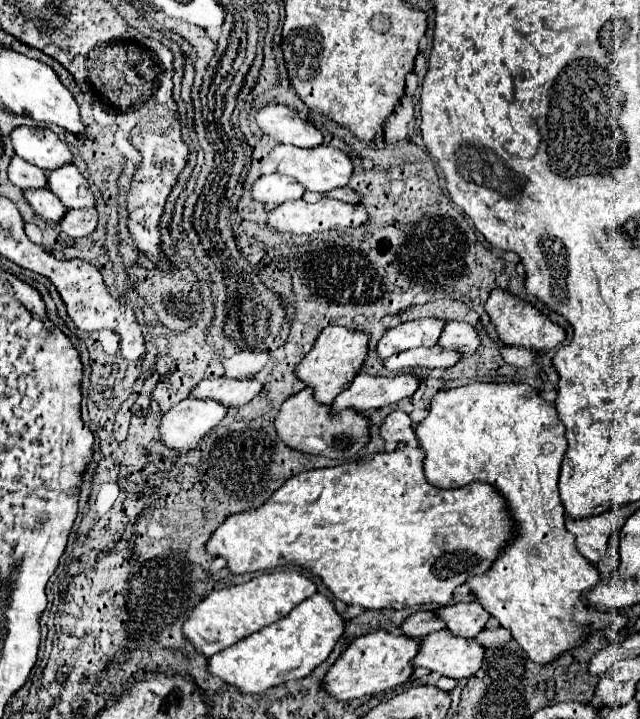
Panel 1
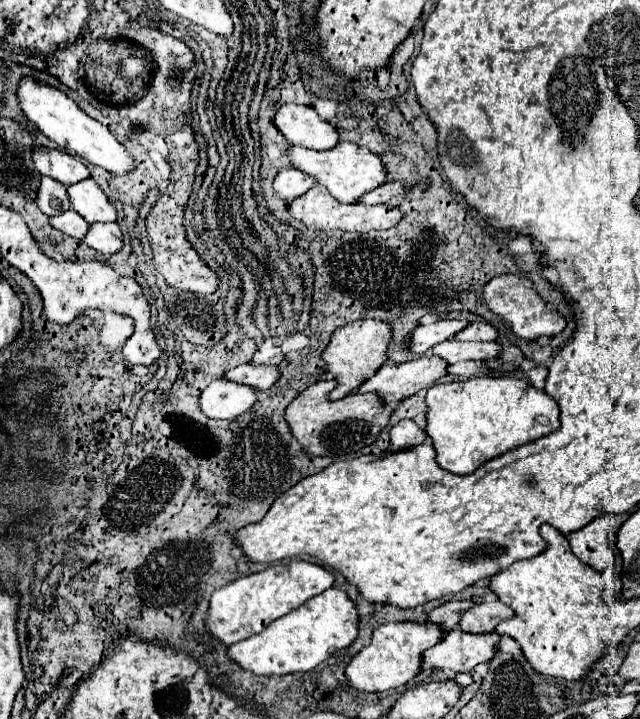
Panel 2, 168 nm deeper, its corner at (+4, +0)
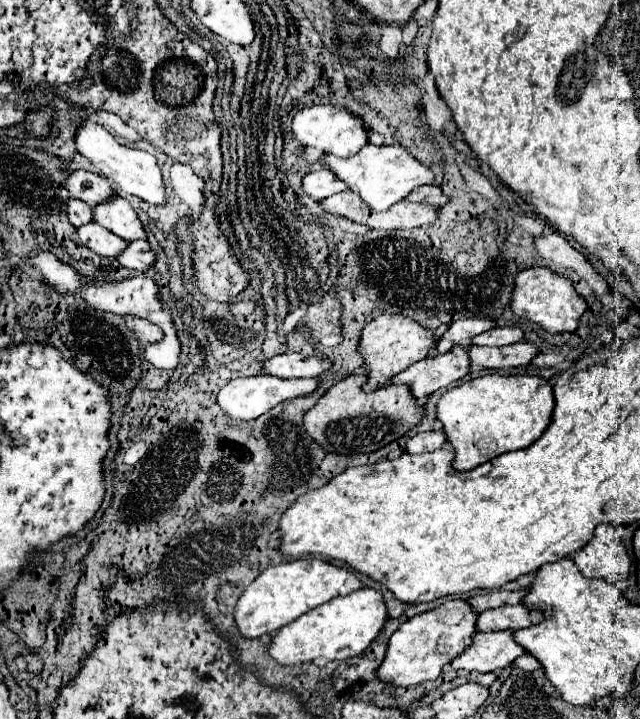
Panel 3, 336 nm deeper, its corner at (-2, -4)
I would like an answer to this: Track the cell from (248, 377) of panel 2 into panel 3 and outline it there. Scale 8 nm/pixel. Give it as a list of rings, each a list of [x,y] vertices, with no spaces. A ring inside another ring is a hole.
[[[287,352],[287,354],[279,354],[265,360],[261,370],[263,374],[277,376],[277,378],[313,378],[327,372],[329,366],[331,366],[329,360],[319,360],[315,356]]]

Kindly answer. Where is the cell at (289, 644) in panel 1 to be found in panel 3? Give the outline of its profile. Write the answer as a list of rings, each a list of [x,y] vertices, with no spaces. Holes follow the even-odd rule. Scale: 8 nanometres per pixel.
[[[361,588],[347,596],[333,598],[327,604],[305,612],[299,620],[283,626],[269,644],[269,656],[285,666],[313,662],[317,656],[325,656],[327,660],[345,660],[361,654],[379,634],[385,620],[387,608],[381,594],[373,588]]]

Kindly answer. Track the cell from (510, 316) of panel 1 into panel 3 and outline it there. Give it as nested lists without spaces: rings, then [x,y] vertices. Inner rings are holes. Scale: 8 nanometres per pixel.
[[[535,266],[535,268],[527,268],[527,270],[517,274],[509,308],[519,320],[533,322],[549,334],[557,334],[557,332],[563,334],[563,332],[575,332],[577,330],[579,318],[587,310],[587,304],[575,292],[571,280],[551,272],[549,268]]]

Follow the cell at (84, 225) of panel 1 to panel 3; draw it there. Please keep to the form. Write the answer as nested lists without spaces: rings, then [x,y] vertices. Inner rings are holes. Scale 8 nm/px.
[[[129,240],[127,248],[119,256],[115,256],[115,260],[125,268],[145,272],[147,266],[153,262],[153,252],[151,252],[147,240]]]

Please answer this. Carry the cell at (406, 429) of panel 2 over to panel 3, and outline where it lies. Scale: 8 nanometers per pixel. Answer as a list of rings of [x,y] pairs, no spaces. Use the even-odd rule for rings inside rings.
[[[417,432],[413,438],[407,442],[407,452],[411,454],[423,454],[423,452],[433,452],[445,444],[445,434],[443,432]]]

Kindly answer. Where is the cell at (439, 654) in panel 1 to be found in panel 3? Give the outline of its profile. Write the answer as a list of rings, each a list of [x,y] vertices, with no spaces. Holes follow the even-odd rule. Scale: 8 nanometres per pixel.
[[[511,630],[503,632],[475,632],[473,642],[453,662],[453,670],[467,672],[493,672],[509,666],[517,656],[525,654],[521,646],[511,638]]]

